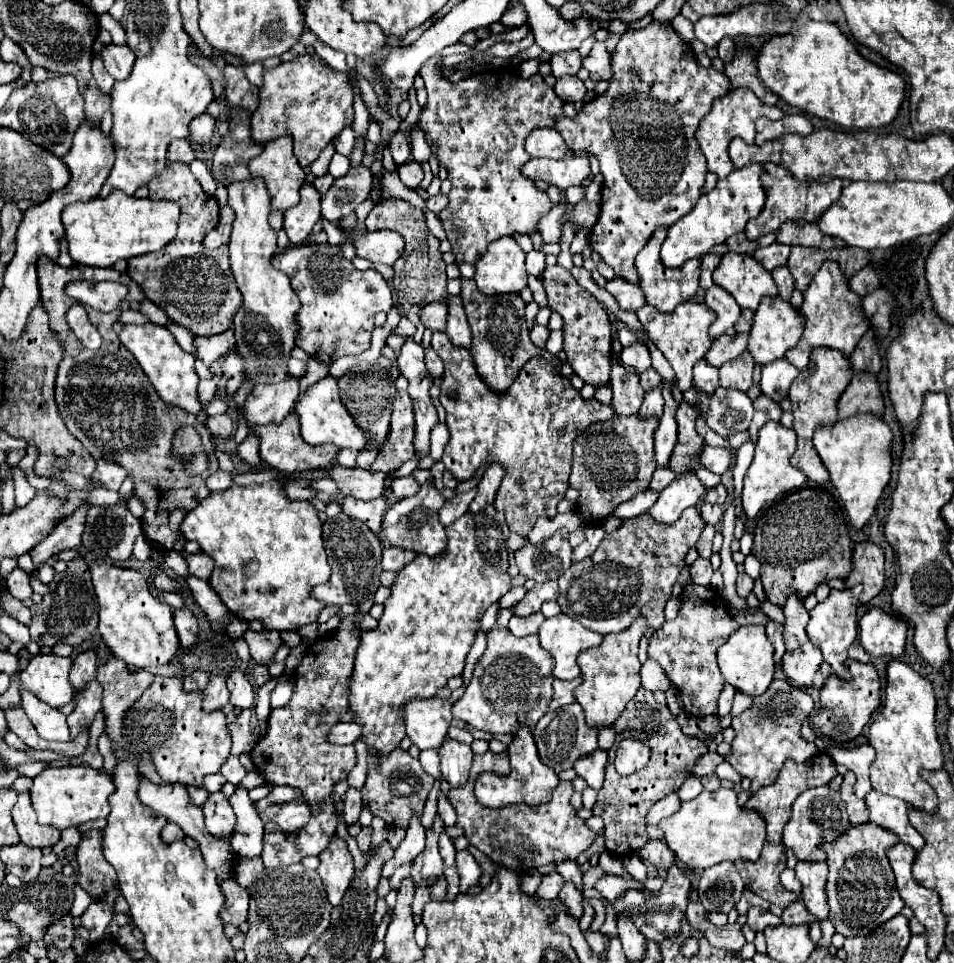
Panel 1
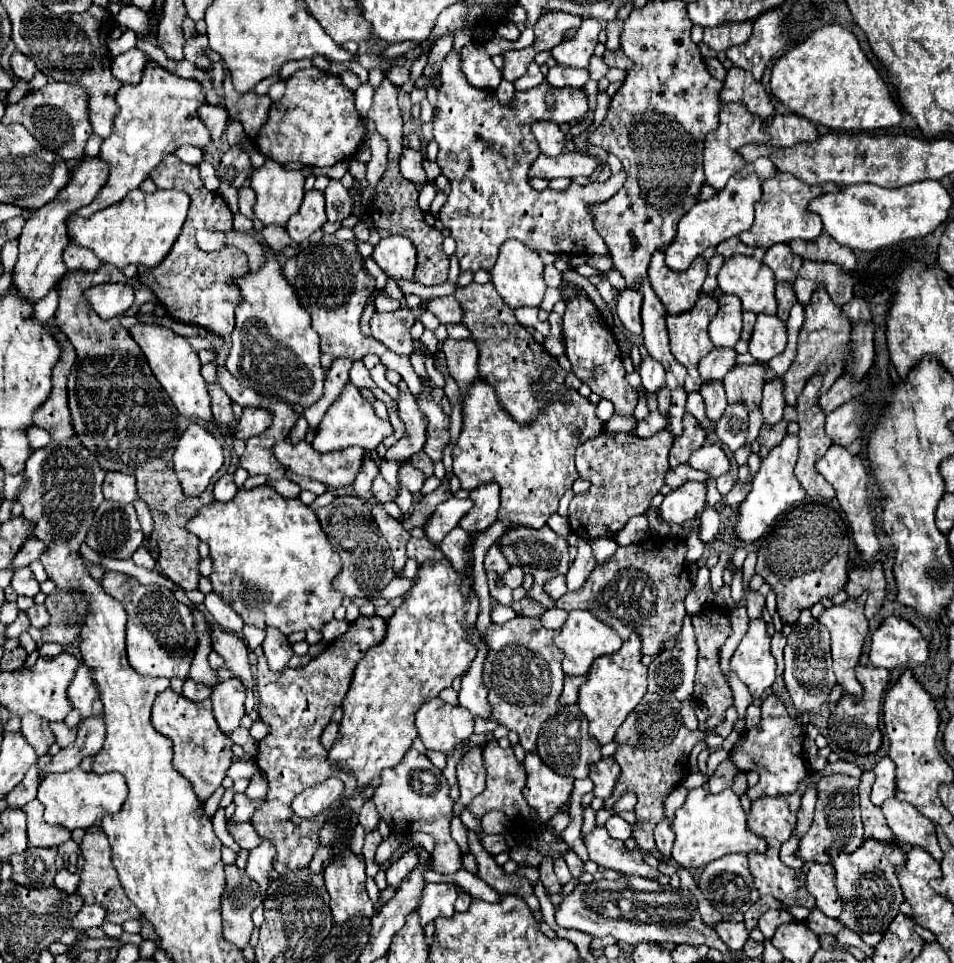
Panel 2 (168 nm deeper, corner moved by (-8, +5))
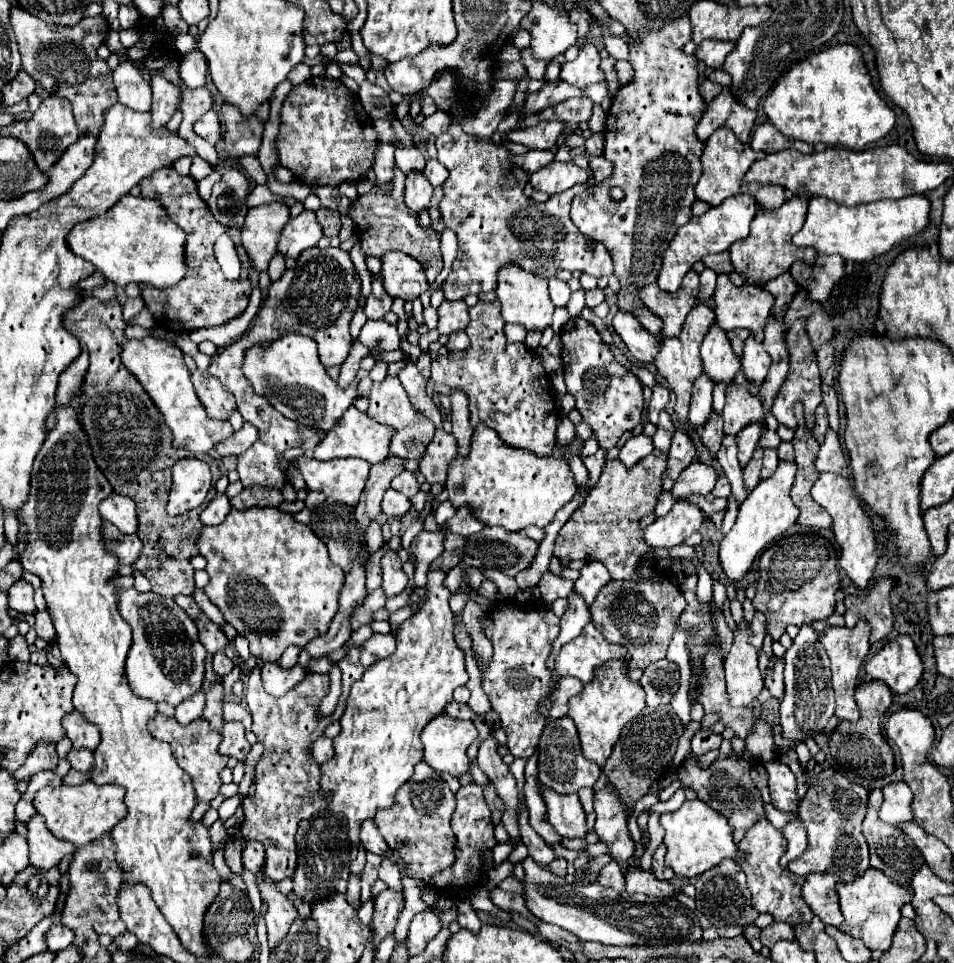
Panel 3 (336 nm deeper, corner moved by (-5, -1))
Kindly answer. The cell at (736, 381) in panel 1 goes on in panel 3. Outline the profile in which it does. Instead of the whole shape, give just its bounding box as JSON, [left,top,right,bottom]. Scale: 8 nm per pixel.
[724,384,762,434]

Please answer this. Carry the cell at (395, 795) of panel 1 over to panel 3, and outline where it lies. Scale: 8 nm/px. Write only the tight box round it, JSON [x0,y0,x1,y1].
[374,762,456,882]

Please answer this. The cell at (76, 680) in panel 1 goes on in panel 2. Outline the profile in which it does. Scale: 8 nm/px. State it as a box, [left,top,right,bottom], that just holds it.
[69,662,103,718]

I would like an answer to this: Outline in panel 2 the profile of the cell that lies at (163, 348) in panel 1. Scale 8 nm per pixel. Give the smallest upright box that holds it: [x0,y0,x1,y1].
[129,324,213,422]

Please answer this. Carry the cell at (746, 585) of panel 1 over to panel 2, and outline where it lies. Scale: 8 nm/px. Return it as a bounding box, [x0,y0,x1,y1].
[747,590,765,618]

